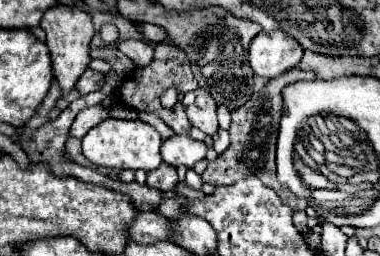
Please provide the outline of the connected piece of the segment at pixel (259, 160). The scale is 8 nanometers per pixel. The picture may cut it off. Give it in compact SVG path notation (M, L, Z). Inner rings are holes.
M293 67L293 69L289 69L289 73L283 73L281 77L275 77L273 81L269 81L261 93L255 93L251 101L247 101L241 109L231 113L231 129L229 129L231 145L223 155L219 155L215 161L211 161L207 165L205 173L201 175L203 181L207 181L215 187L221 187L221 185L233 185L239 179L255 175L255 177L261 177L261 181L267 187L273 187L273 191L277 191L281 201L285 201L293 211L307 207L307 201L289 193L289 189L285 189L285 185L281 185L275 175L275 143L277 143L277 133L279 133L279 117L281 117L281 109L283 109L281 91L285 85L301 81L301 79L315 79L315 73Z

